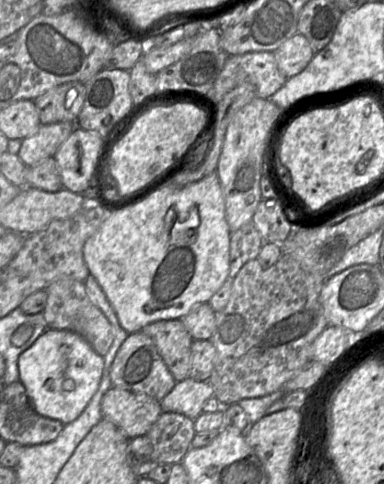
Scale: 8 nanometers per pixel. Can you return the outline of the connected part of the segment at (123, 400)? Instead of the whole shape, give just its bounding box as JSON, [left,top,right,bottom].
[101,387,163,439]

